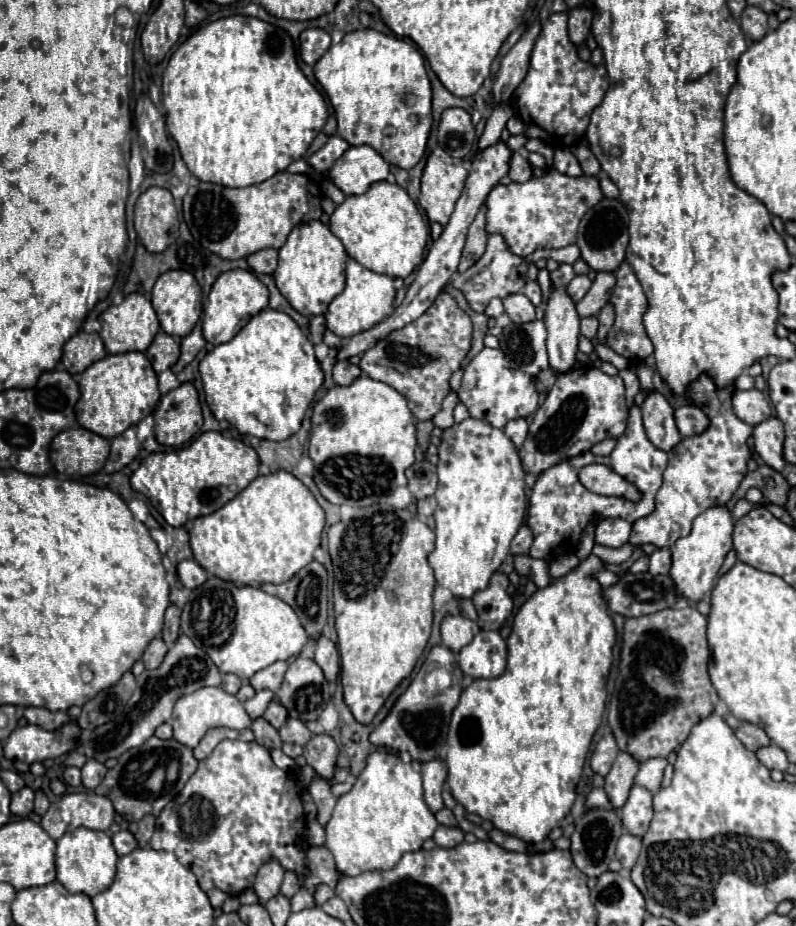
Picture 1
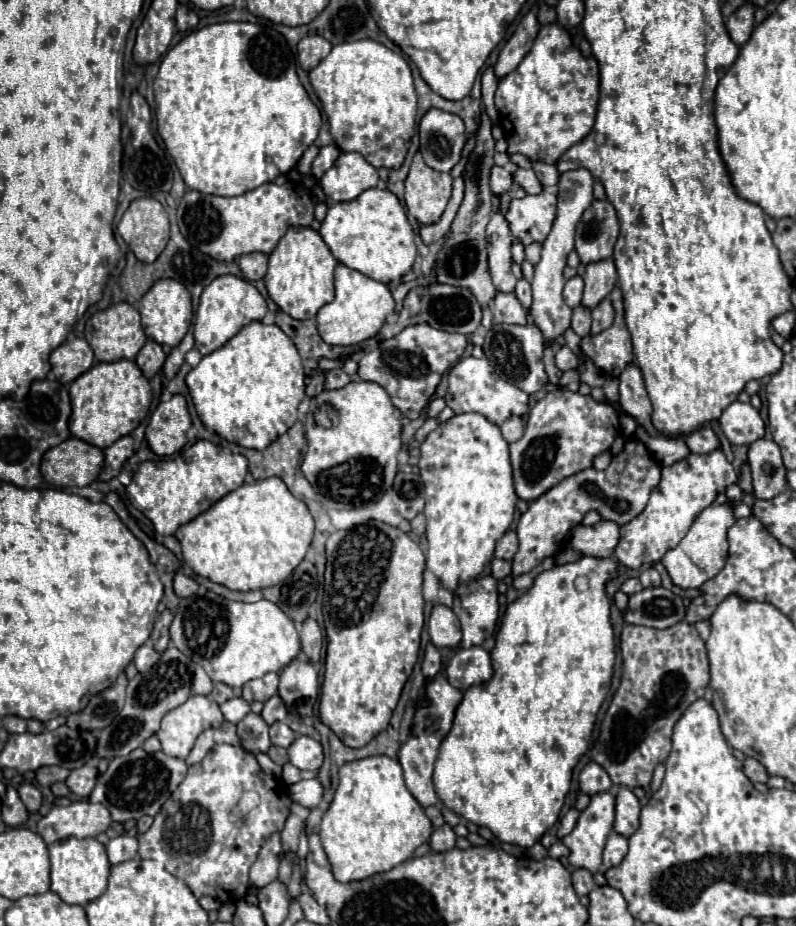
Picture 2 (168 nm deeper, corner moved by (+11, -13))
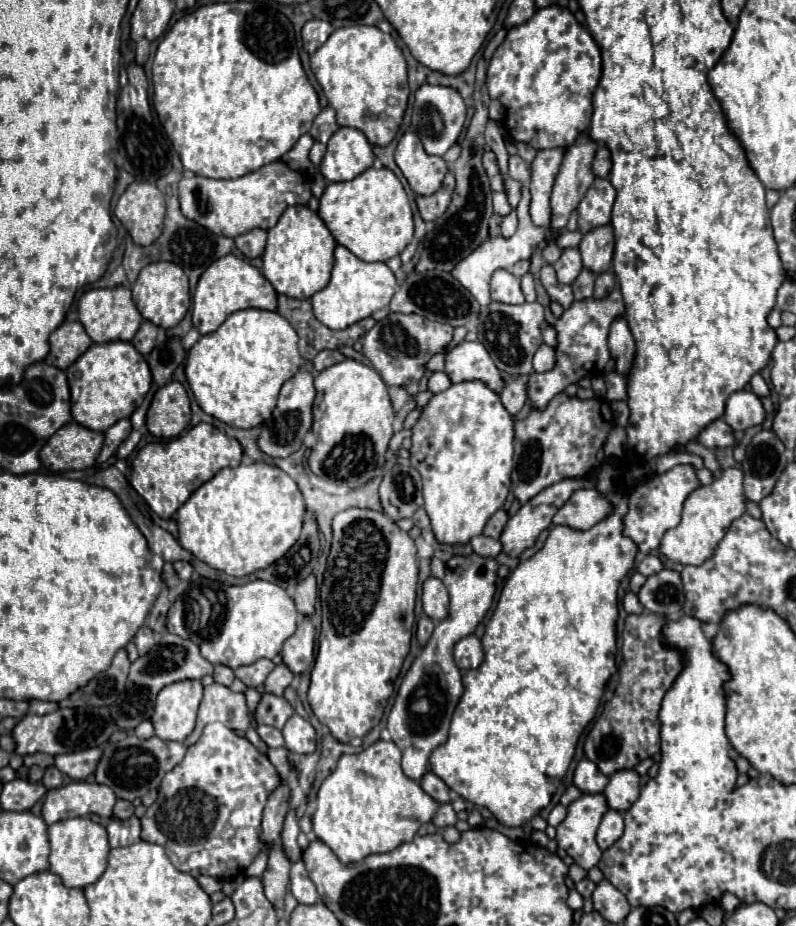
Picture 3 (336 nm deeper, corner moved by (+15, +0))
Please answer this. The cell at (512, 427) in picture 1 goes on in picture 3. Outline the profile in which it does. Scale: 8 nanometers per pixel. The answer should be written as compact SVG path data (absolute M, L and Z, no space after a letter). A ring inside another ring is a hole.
M518 377L506 379L506 387L500 393L500 399L502 399L502 405L506 407L506 411L512 417L516 417L526 403L526 385Z

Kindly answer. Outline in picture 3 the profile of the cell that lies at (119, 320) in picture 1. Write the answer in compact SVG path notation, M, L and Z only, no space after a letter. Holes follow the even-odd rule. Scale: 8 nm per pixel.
M122 285L114 287L114 289L92 289L92 291L84 293L78 301L78 317L94 343L130 341L142 323L142 317L132 301L130 289L122 287Z

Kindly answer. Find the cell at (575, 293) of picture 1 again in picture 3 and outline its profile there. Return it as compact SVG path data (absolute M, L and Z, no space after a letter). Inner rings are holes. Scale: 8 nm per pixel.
M564 249L562 257L554 263L554 269L556 269L558 283L572 285L582 271L582 259L580 259L578 249Z

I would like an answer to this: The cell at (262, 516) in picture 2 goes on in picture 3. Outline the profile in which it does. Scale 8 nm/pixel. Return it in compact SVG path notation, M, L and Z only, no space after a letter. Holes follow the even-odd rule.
M270 463L226 467L176 511L180 545L196 559L232 577L270 567L300 537L306 505L296 481Z

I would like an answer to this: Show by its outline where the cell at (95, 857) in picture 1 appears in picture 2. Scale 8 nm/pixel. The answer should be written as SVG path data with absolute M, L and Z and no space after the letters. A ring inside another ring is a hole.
M66 838L58 840L48 846L50 852L50 864L52 864L52 892L56 892L66 904L78 904L86 906L94 898L102 896L106 890L108 874L110 874L110 862L106 856L104 844L100 844L96 838Z

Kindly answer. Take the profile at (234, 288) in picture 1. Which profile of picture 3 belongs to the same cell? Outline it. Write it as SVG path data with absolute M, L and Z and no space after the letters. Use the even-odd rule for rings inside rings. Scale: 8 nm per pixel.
M226 255L224 259L212 263L212 267L208 267L208 271L204 271L204 275L200 277L196 293L192 297L192 323L200 331L200 335L208 335L214 333L226 321L228 315L248 307L274 311L276 291L268 283L268 279L264 279L264 275L248 261L234 255Z

